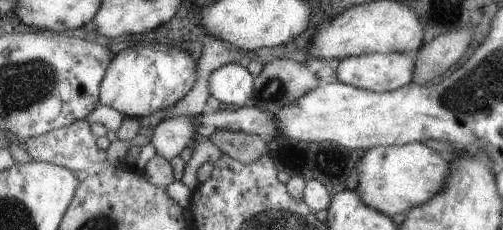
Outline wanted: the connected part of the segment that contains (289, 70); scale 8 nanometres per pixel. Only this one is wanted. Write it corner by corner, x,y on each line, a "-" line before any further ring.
291,60
265,63
252,83
254,87
248,105
271,115
321,84
304,63

